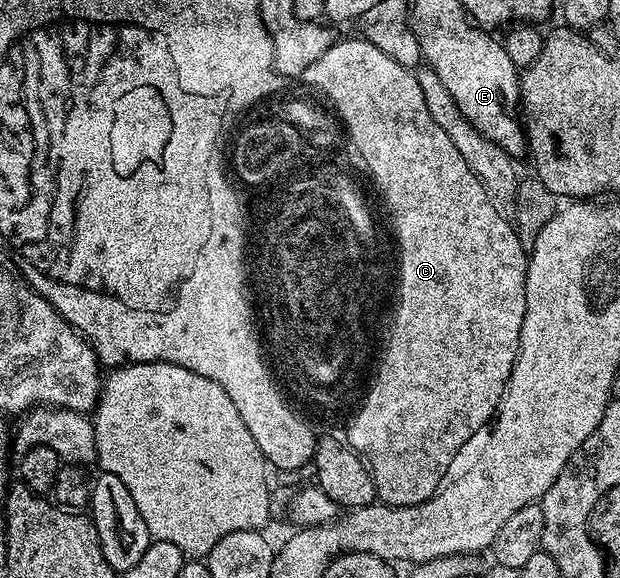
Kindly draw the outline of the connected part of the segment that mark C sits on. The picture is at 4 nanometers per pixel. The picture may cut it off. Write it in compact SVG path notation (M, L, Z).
M363 37L355 38L356 39L344 39L341 43L340 40L333 42L332 46L326 49L326 53L322 53L322 57L318 57L318 61L314 61L314 65L310 65L304 70L302 79L303 82L308 82L305 84L307 84L309 88L315 89L325 100L327 100L330 104L331 110L338 116L343 130L346 132L347 138L350 140L351 146L352 143L356 146L356 151L360 154L361 161L368 166L368 171L372 174L372 179L376 182L376 187L380 190L380 195L384 198L385 205L388 206L388 215L392 218L392 231L396 234L396 238L394 239L395 250L397 251L401 249L401 247L404 247L404 303L400 303L400 319L396 319L396 335L392 335L392 347L388 347L388 359L384 359L384 371L380 371L380 383L376 383L376 391L372 391L372 399L368 399L368 407L364 407L364 411L356 407L354 414L352 415L353 419L348 423L348 443L352 446L349 448L351 448L355 454L359 455L360 458L368 464L368 470L372 472L372 480L376 486L377 500L389 507L409 507L410 505L424 503L440 490L442 484L445 482L446 476L444 476L444 474L447 473L448 466L452 463L452 458L463 449L464 443L470 442L471 439L475 437L476 431L482 430L484 426L487 428L490 420L497 414L500 406L500 398L504 392L504 385L510 377L512 366L516 360L516 354L520 348L522 321L524 320L524 314L526 313L526 277L528 276L529 252L520 244L520 238L517 237L516 229L512 226L511 222L500 217L497 210L490 205L482 181L471 171L470 166L468 166L466 161L462 159L461 154L458 153L458 150L456 150L453 142L450 141L446 133L435 124L433 117L430 115L430 112L426 107L426 99L422 95L422 89L419 88L417 76L413 74L409 68L398 65L398 61L394 61L394 57L386 57L386 53L382 53L382 49L378 49L378 45L370 45L370 41L366 41Z

